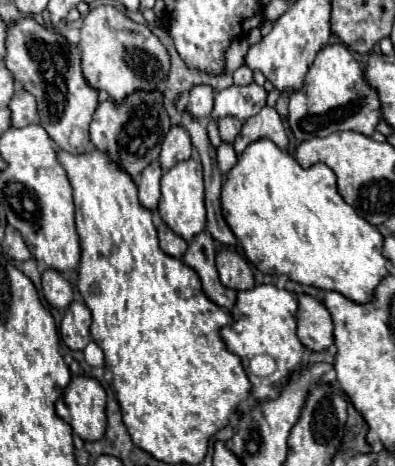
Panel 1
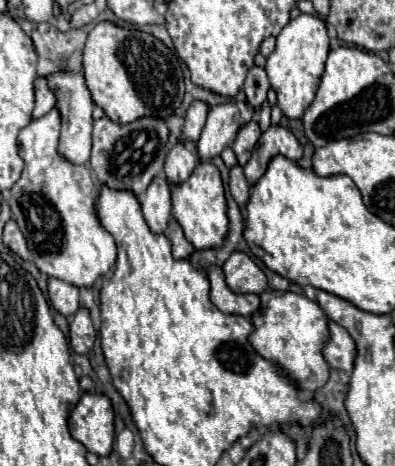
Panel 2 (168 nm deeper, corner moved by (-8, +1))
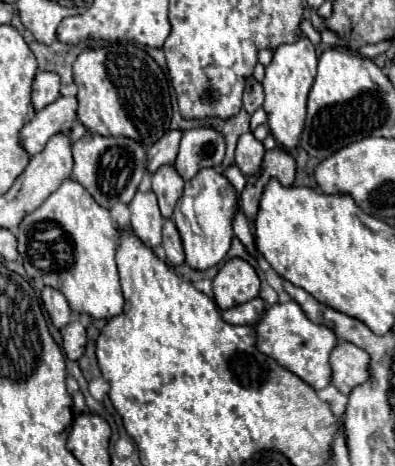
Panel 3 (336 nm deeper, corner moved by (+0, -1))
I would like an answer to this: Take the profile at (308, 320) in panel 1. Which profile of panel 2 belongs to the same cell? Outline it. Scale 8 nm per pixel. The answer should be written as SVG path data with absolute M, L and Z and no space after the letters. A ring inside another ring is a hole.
M330 321L328 329L330 329L330 343L324 347L324 357L332 369L346 371L350 375L356 359L356 343L344 327Z

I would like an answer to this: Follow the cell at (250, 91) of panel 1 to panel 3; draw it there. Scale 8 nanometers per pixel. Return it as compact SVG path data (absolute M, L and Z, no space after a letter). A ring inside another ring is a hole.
M194 127L184 131L180 153L176 157L176 171L184 181L192 179L200 169L220 165L226 153L224 135L214 127Z

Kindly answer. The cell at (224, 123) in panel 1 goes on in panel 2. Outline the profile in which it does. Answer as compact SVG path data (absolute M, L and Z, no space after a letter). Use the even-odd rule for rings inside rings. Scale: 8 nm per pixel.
M250 121L250 123L246 123L246 125L240 129L240 133L238 133L238 137L236 137L234 145L232 145L232 151L236 153L238 163L240 163L242 167L244 167L244 163L248 163L248 159L250 159L250 155L252 155L252 149L256 147L260 135L262 135L262 131L260 131L260 127L258 127L256 121Z

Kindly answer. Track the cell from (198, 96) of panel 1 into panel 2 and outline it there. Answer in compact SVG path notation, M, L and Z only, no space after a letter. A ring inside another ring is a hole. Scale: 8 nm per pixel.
M194 101L190 105L190 109L186 111L186 117L184 117L184 127L182 127L182 137L180 137L180 141L184 145L192 145L200 137L206 115L208 115L208 107L202 101Z

